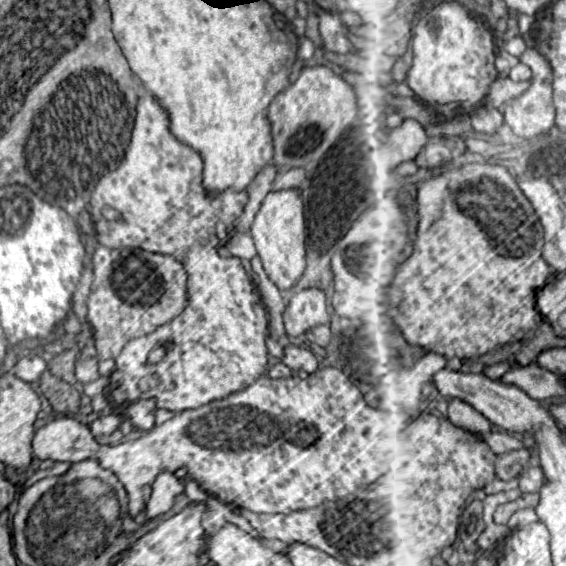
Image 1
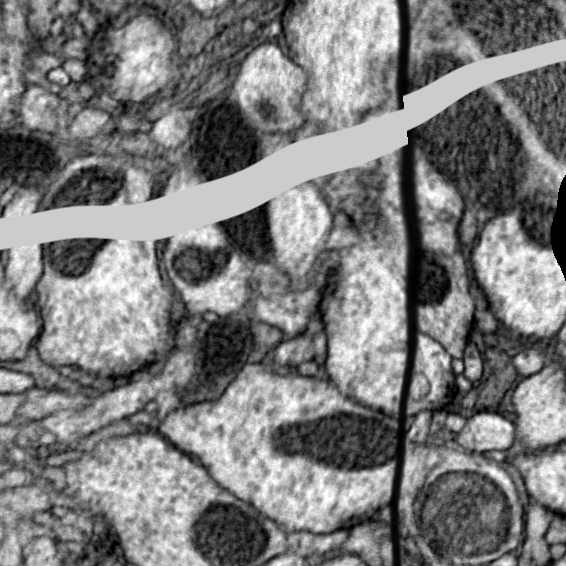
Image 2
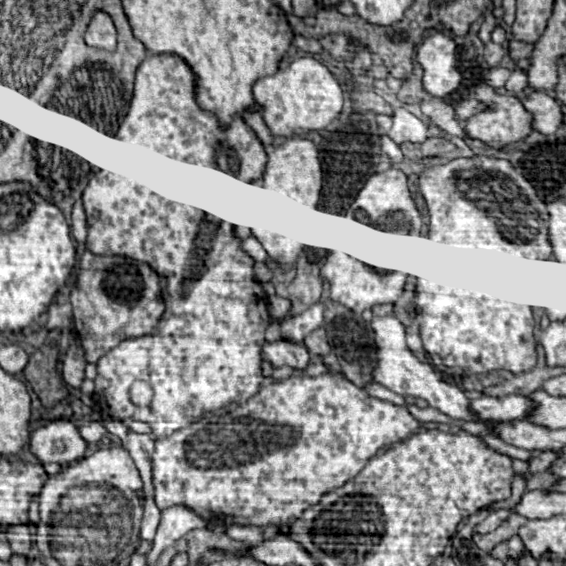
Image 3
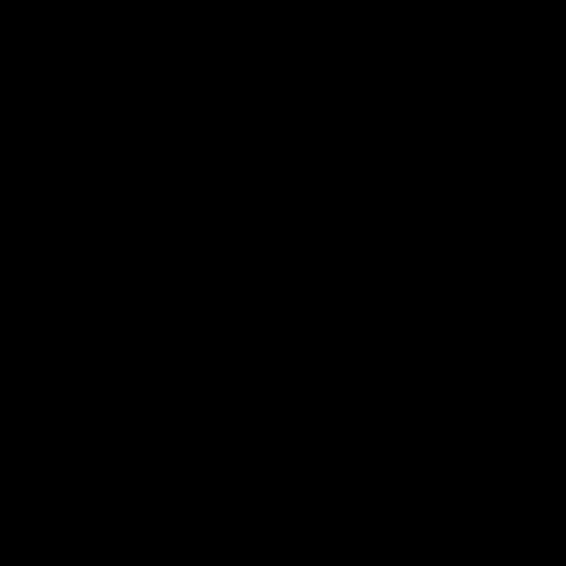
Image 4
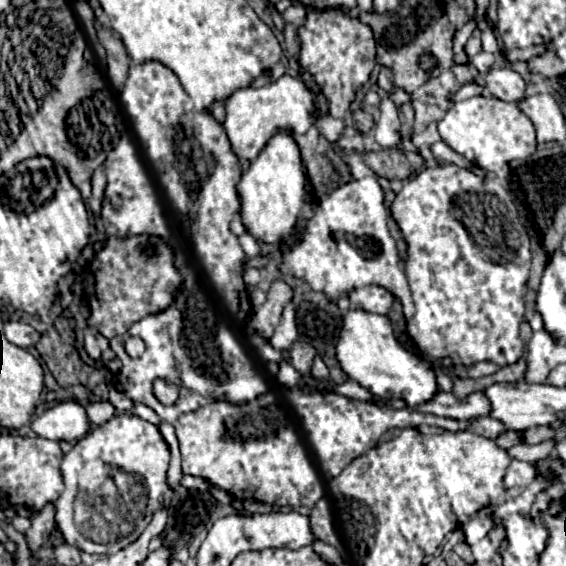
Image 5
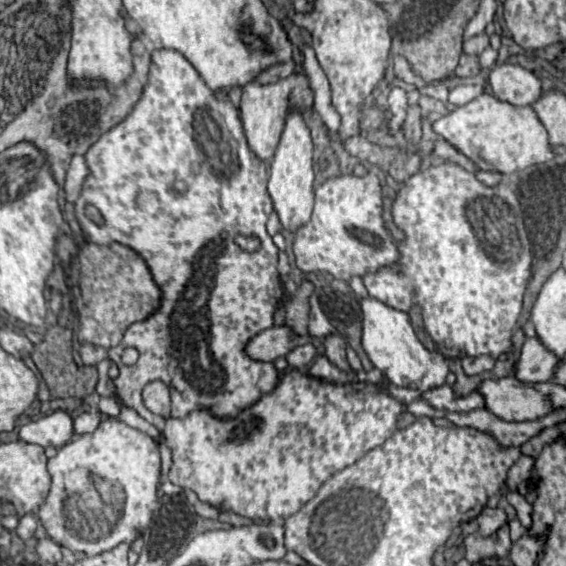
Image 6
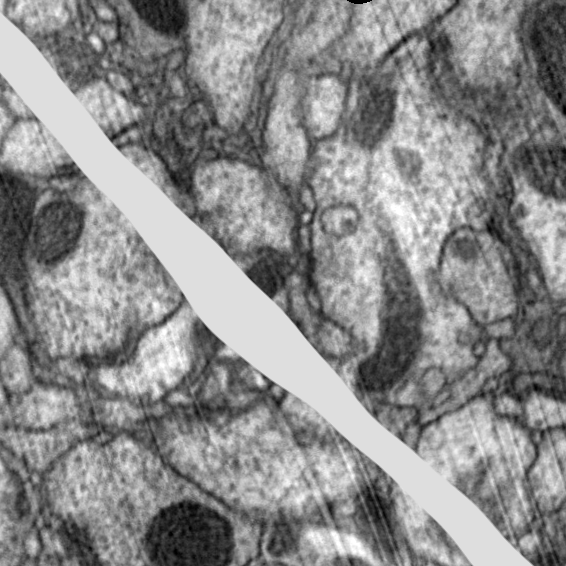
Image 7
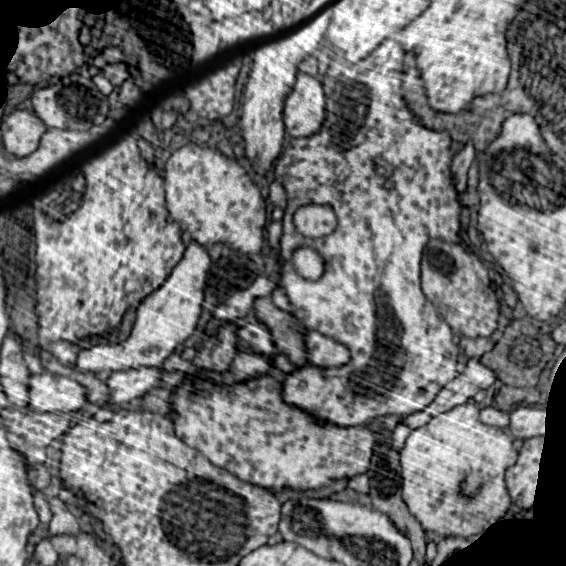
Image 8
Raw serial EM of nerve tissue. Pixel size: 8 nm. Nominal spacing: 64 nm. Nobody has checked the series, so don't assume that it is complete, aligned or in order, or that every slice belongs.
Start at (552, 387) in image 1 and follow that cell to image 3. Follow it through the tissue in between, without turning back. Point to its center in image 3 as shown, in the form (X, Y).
(510, 408)

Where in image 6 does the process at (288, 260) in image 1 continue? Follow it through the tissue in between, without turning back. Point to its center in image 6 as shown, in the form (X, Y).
(291, 182)

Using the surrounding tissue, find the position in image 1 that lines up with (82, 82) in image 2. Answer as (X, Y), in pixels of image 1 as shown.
(498, 80)

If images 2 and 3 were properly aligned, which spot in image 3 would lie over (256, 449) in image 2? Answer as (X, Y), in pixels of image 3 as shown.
(324, 443)

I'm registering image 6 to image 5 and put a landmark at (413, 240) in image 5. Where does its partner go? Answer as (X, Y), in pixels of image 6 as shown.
(419, 240)

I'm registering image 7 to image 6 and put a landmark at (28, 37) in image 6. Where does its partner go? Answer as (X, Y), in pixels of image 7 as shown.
(558, 28)

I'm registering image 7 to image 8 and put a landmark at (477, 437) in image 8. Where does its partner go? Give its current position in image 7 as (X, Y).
(494, 431)

